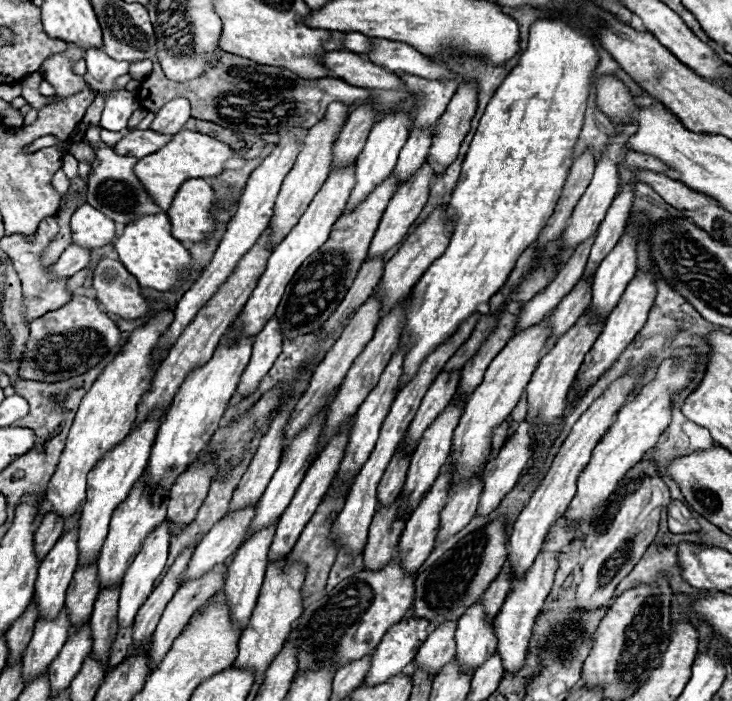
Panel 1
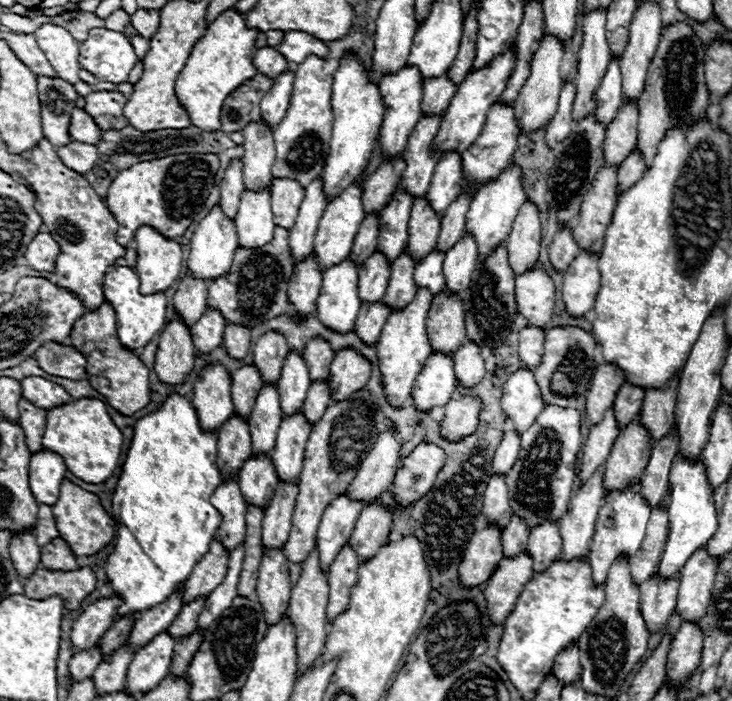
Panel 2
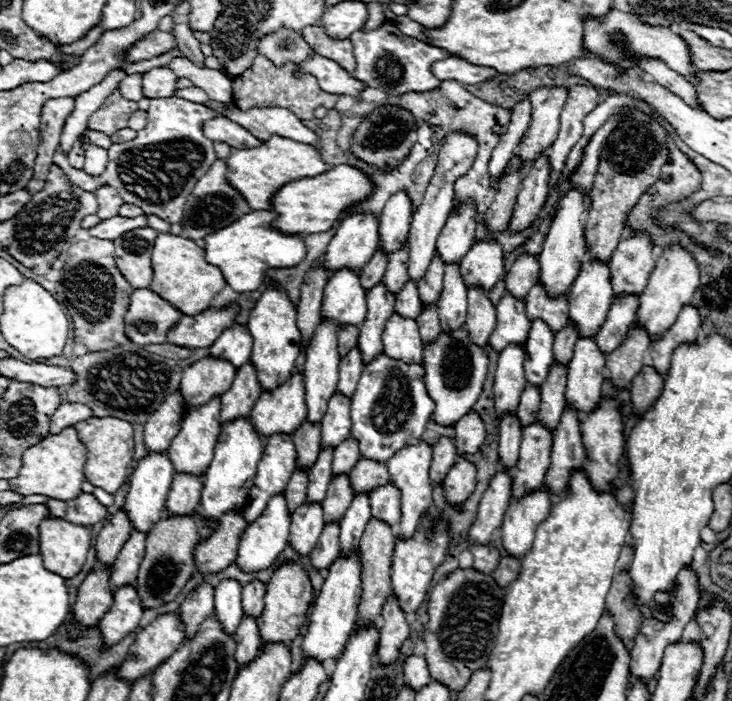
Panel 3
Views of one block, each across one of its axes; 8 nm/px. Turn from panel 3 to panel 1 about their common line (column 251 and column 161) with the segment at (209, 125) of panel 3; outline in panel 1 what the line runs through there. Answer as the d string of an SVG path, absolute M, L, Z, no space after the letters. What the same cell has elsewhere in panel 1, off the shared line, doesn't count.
M134 130L116 144L116 152L130 154L134 158L144 158L148 154L154 154L162 146L166 146L170 138L172 134L158 134L154 130Z

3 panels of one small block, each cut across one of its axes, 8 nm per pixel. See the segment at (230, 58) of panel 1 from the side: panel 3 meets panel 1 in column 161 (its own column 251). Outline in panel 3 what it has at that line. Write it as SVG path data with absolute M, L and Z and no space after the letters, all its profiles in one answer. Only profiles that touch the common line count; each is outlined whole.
M256 56L252 68L232 80L232 102L240 110L280 106L280 108L286 108L292 114L296 114L296 118L312 120L314 118L314 110L318 106L334 108L338 98L340 96L332 96L332 94L326 94L324 90L320 90L320 86L318 86L314 76L310 76L310 74L294 76L294 66L286 64L284 68L276 68L268 58L262 58L262 56Z

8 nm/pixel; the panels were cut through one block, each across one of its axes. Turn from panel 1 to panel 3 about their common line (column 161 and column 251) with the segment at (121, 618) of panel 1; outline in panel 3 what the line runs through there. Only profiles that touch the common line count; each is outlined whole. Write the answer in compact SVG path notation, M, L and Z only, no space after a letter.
M274 496L266 510L262 512L262 516L252 522L252 526L246 528L246 532L240 536L240 546L238 546L238 558L236 558L236 564L240 566L242 572L262 572L266 568L270 568L280 552L286 548L286 542L288 542L288 534L290 534L290 514L286 510L286 504L284 504L284 496Z

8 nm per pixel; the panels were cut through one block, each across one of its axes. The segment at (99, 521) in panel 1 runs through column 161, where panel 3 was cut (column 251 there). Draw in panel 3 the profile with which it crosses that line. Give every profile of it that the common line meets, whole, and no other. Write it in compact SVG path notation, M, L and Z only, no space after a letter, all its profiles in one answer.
M296 372L278 390L262 394L250 412L250 422L262 438L272 434L292 436L304 418L304 380Z

